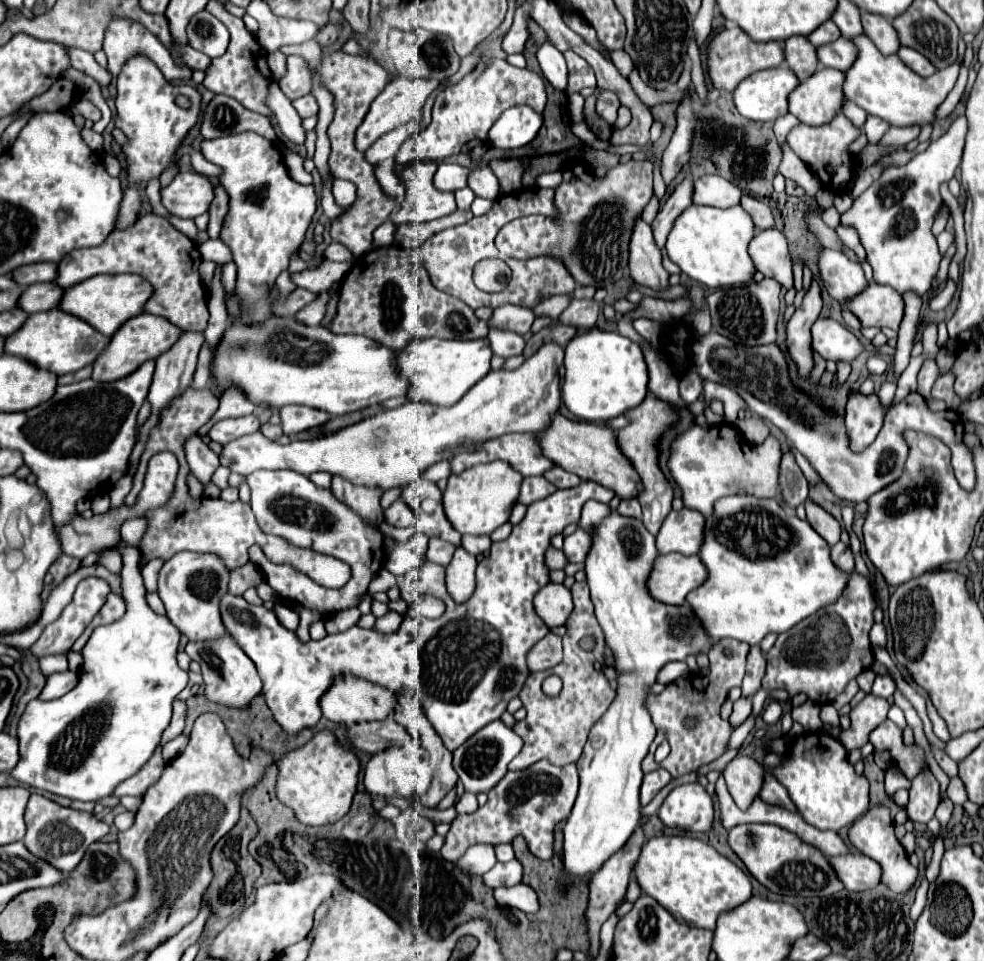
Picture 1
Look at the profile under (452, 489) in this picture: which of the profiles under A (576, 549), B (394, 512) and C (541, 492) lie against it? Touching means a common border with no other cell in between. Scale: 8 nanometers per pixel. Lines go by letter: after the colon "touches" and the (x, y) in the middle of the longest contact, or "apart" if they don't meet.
A: apart
B: apart
C: touches (519, 490)

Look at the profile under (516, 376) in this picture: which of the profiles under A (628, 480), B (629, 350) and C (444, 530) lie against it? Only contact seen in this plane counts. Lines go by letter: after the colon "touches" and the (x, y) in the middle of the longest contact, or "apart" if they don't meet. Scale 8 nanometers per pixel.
A: touches (547, 423)
B: touches (560, 391)
C: touches (413, 482)

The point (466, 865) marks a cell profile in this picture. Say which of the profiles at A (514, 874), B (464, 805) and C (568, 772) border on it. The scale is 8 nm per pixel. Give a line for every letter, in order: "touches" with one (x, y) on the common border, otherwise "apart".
A: touches (489, 870)
B: apart
C: touches (474, 844)

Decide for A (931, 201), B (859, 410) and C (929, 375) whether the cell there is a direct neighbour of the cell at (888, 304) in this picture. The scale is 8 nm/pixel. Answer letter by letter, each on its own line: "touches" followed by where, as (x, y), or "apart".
A: touches (887, 284)
B: apart
C: apart

